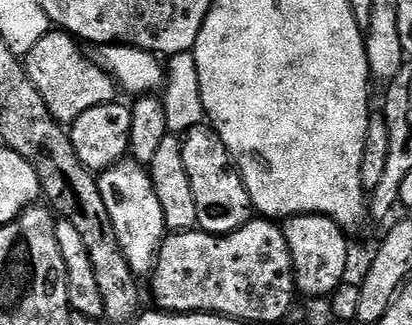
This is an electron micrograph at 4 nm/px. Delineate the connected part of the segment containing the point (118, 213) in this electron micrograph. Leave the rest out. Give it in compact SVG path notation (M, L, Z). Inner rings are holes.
M126 157L100 172L97 184L99 193L103 193L103 205L107 205L111 225L115 225L119 249L123 249L123 257L127 257L127 265L131 265L134 275L148 276L157 264L157 252L161 250L161 241L167 234L163 209L159 205L159 197L155 197L148 170Z

